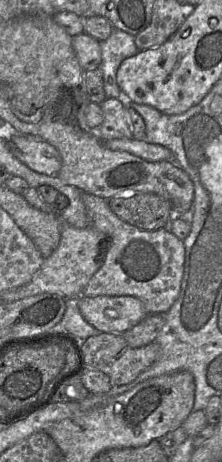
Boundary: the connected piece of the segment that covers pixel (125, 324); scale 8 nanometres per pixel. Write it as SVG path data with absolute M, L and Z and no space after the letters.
M81 295L78 305L84 319L104 333L125 333L148 315L134 296Z

